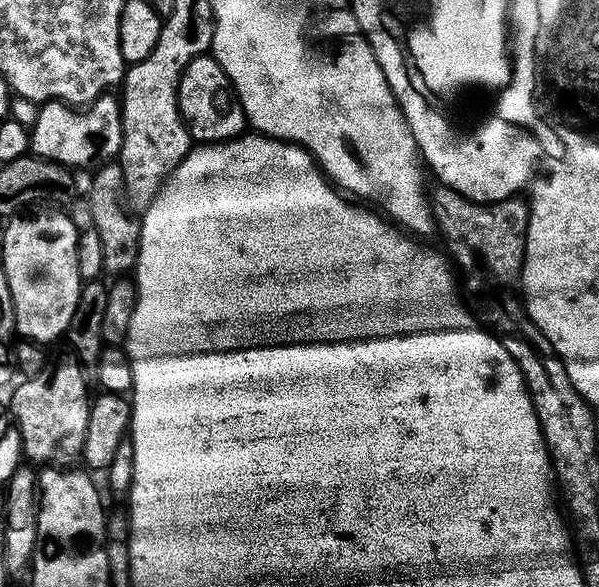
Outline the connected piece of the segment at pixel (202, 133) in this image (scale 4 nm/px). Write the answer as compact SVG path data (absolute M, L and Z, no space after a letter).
M211 54L194 58L180 79L178 86L178 106L184 125L193 141L206 144L218 144L222 140L235 140L245 135L246 121L242 102L222 66Z

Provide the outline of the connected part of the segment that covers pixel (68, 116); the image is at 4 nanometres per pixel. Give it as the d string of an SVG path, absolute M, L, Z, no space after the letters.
M112 94L99 96L87 106L64 104L61 100L46 100L39 105L37 121L30 127L30 152L42 160L62 164L69 170L95 170L103 164L113 163L119 157L123 133L120 100L112 97Z

